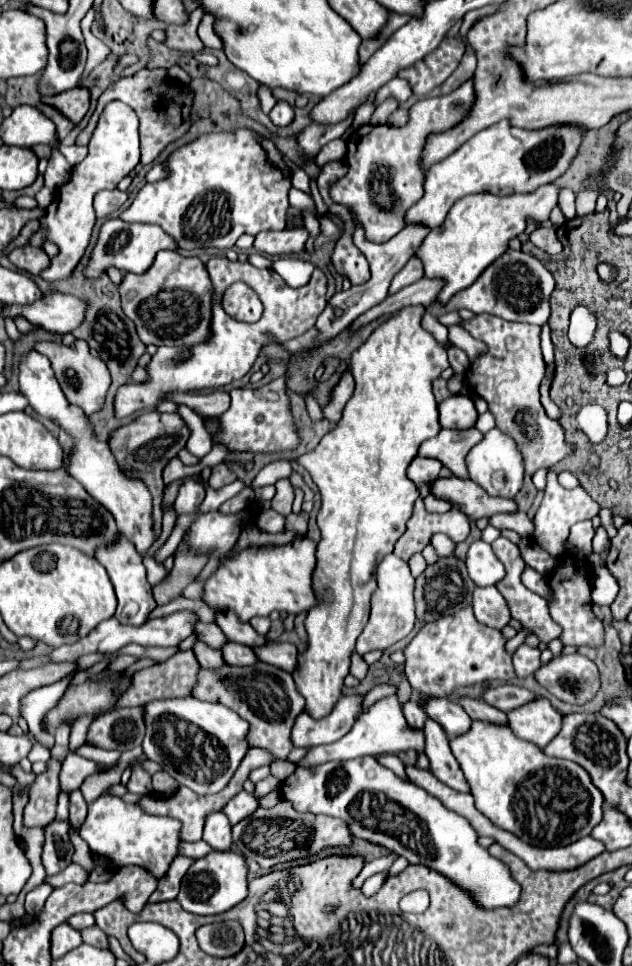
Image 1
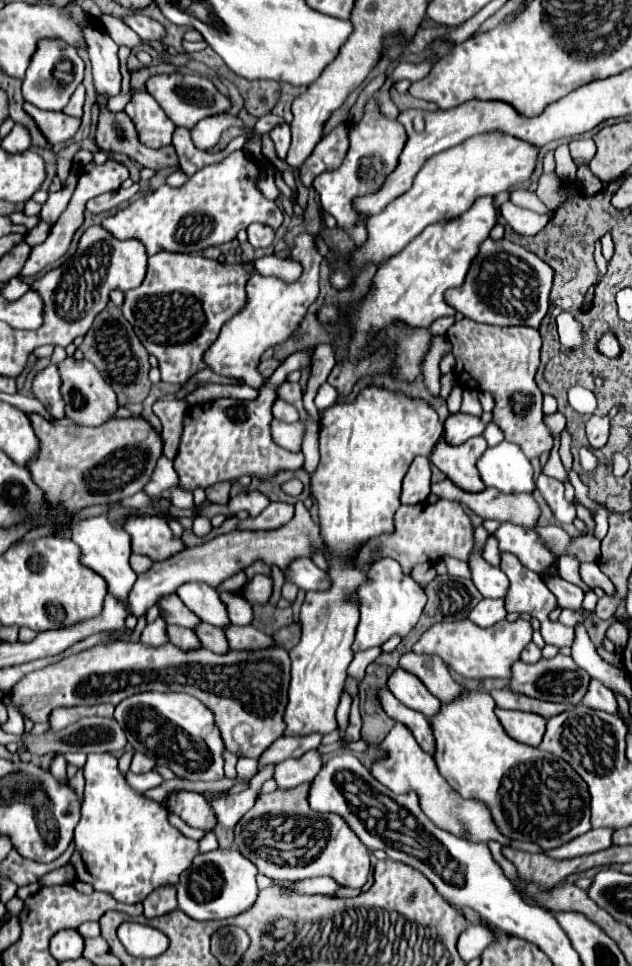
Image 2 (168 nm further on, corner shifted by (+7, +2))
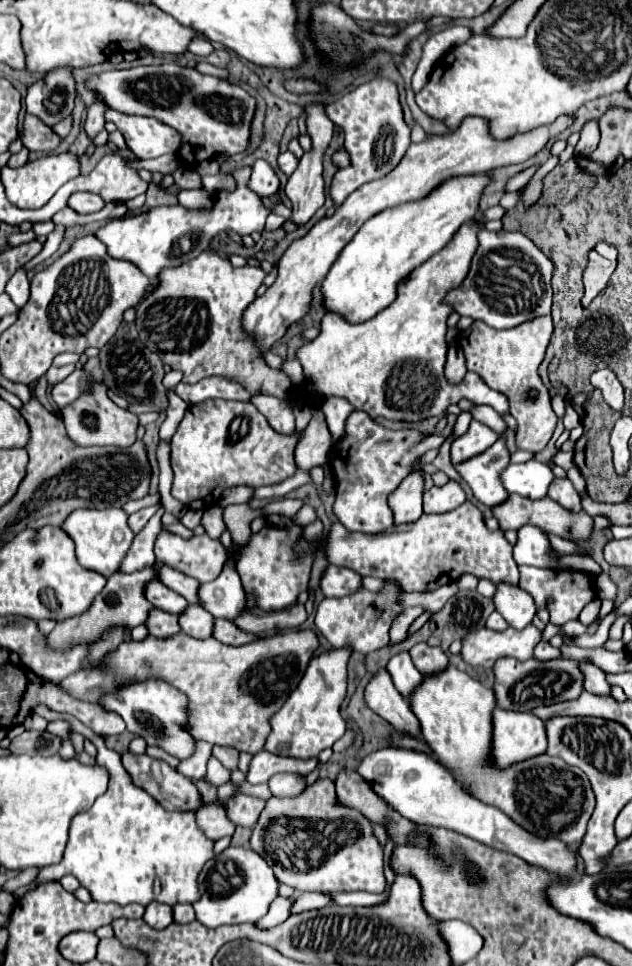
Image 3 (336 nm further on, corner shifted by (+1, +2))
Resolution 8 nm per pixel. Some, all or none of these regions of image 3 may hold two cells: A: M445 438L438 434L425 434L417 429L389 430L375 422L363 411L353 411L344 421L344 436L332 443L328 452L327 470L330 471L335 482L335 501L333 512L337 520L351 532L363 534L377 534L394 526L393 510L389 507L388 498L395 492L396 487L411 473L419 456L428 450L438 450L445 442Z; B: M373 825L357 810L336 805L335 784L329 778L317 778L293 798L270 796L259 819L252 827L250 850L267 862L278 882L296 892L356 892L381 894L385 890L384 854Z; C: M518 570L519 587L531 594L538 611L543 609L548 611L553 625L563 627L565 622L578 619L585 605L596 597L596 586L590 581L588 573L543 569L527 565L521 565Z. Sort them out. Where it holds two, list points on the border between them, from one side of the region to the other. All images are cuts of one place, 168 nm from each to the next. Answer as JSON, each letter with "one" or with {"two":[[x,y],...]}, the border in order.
{"A":"one","B":"one","C":"one"}

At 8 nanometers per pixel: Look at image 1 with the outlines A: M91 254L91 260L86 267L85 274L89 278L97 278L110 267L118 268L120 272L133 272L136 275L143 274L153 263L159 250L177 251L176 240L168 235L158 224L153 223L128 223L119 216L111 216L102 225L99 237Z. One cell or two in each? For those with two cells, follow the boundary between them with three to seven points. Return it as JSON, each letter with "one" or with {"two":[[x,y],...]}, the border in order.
{"A":"one"}

